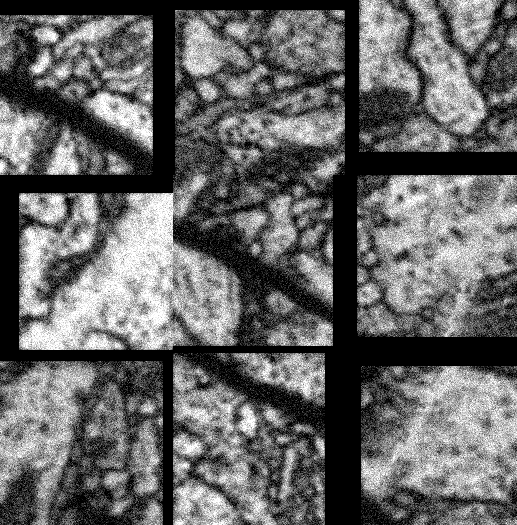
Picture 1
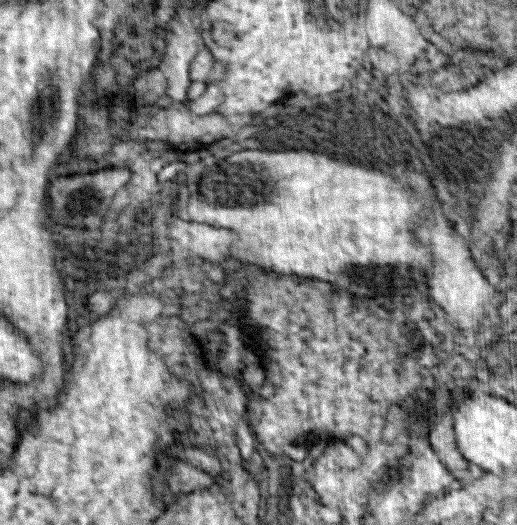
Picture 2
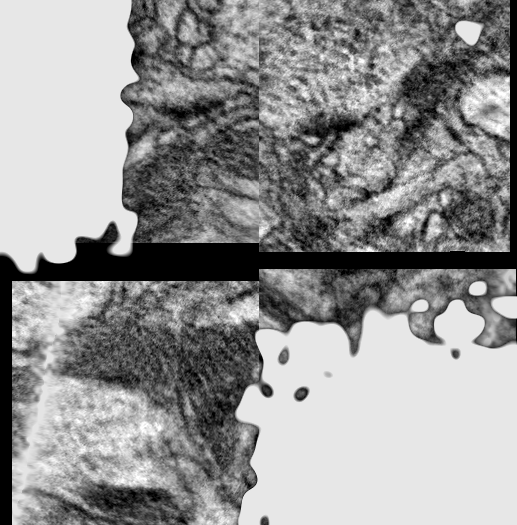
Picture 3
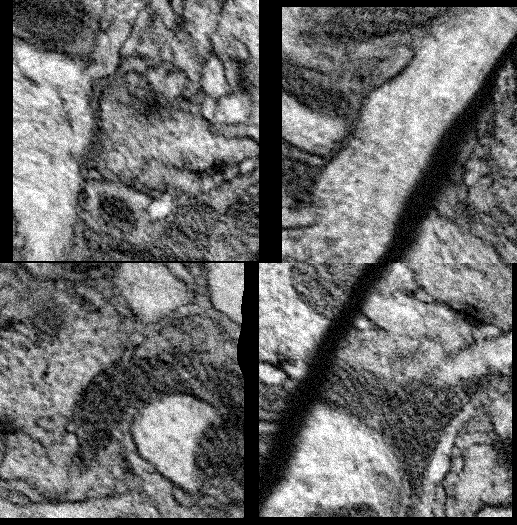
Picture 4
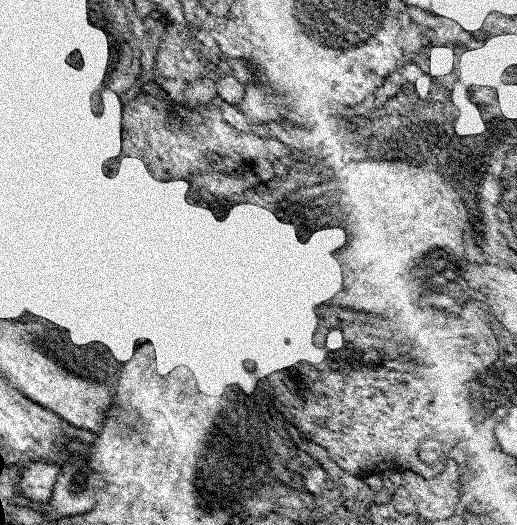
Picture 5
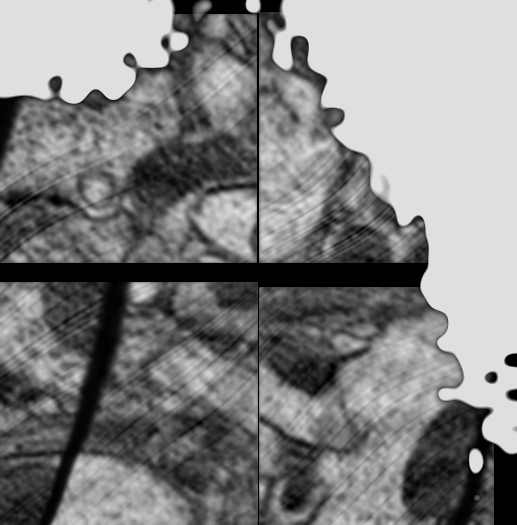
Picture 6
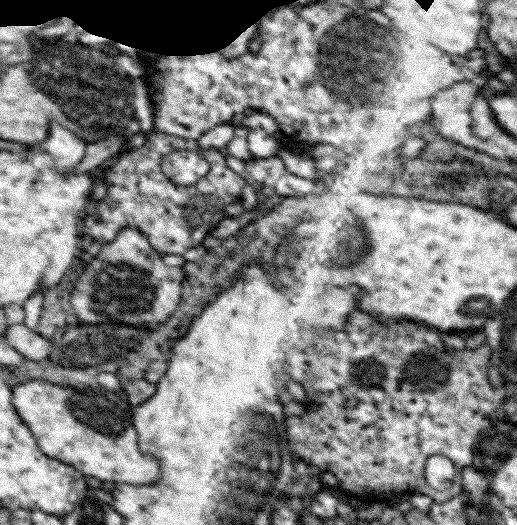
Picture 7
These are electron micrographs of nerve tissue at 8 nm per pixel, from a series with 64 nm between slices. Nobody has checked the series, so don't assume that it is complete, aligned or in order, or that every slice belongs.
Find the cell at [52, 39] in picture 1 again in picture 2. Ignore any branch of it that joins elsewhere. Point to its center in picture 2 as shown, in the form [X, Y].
[424, 329]

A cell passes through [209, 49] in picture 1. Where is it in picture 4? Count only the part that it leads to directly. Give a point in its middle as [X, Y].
[399, 314]

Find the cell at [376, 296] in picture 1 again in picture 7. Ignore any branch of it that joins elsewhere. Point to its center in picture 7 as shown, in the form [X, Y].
[261, 146]

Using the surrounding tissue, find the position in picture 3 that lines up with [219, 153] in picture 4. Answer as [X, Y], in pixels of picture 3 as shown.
[201, 94]

